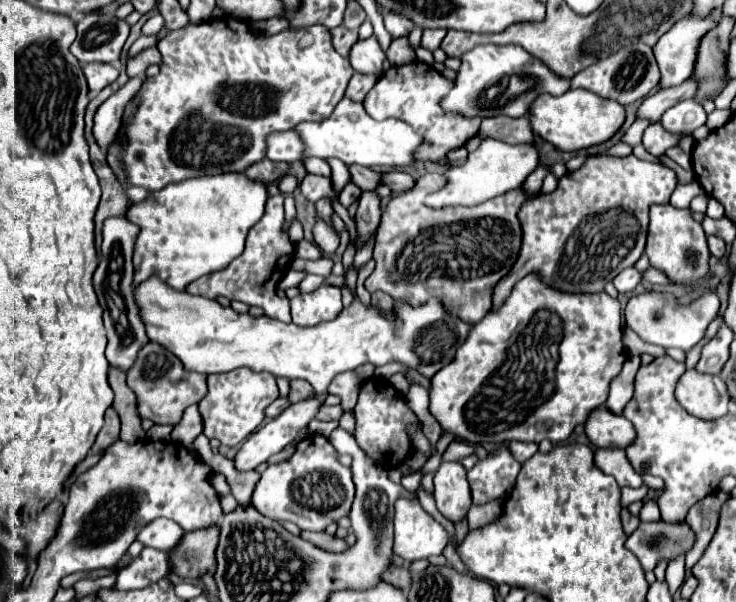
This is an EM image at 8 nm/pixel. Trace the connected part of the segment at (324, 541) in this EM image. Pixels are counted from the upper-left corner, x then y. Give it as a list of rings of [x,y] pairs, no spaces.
[[[304,530],[304,532],[300,532],[300,536],[308,542],[312,542],[312,544],[316,544],[322,550],[328,550],[328,552],[342,552],[348,546],[342,538],[330,536],[326,532],[308,532],[308,530]]]

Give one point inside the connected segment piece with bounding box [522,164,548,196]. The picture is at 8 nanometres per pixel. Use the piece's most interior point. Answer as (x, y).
(533, 183)

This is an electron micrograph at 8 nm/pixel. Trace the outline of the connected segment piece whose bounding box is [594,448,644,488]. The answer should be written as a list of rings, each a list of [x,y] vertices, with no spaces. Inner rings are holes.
[[[596,448],[594,454],[596,454],[598,468],[602,472],[614,476],[620,486],[640,488],[644,484],[642,478],[630,466],[630,462],[628,462],[628,458],[626,458],[622,448]]]

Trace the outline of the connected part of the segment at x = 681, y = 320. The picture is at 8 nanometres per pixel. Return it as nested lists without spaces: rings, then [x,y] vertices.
[[[644,292],[632,296],[624,308],[624,322],[630,330],[634,330],[644,342],[664,346],[664,348],[680,348],[684,352],[692,350],[706,334],[708,324],[720,310],[720,300],[716,294],[706,294],[690,304],[680,304],[674,294],[660,292]]]

